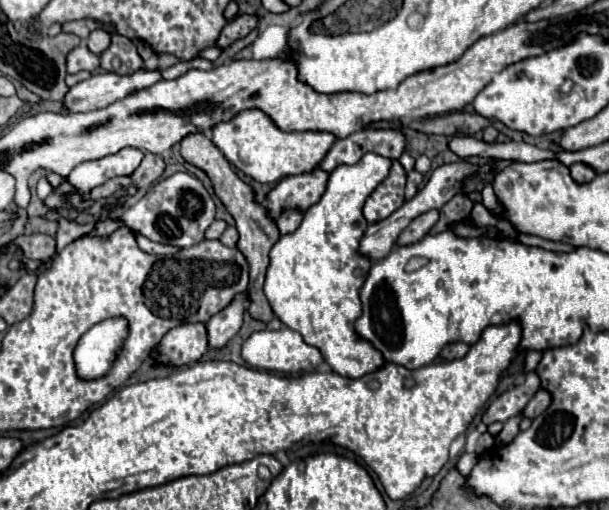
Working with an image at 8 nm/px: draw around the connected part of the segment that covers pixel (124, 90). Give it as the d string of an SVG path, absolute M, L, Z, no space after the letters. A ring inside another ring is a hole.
M138 70L132 76L118 76L114 72L94 74L84 82L78 82L64 96L64 110L68 112L90 112L106 108L112 102L128 96L130 92L148 88L162 80L158 70Z

